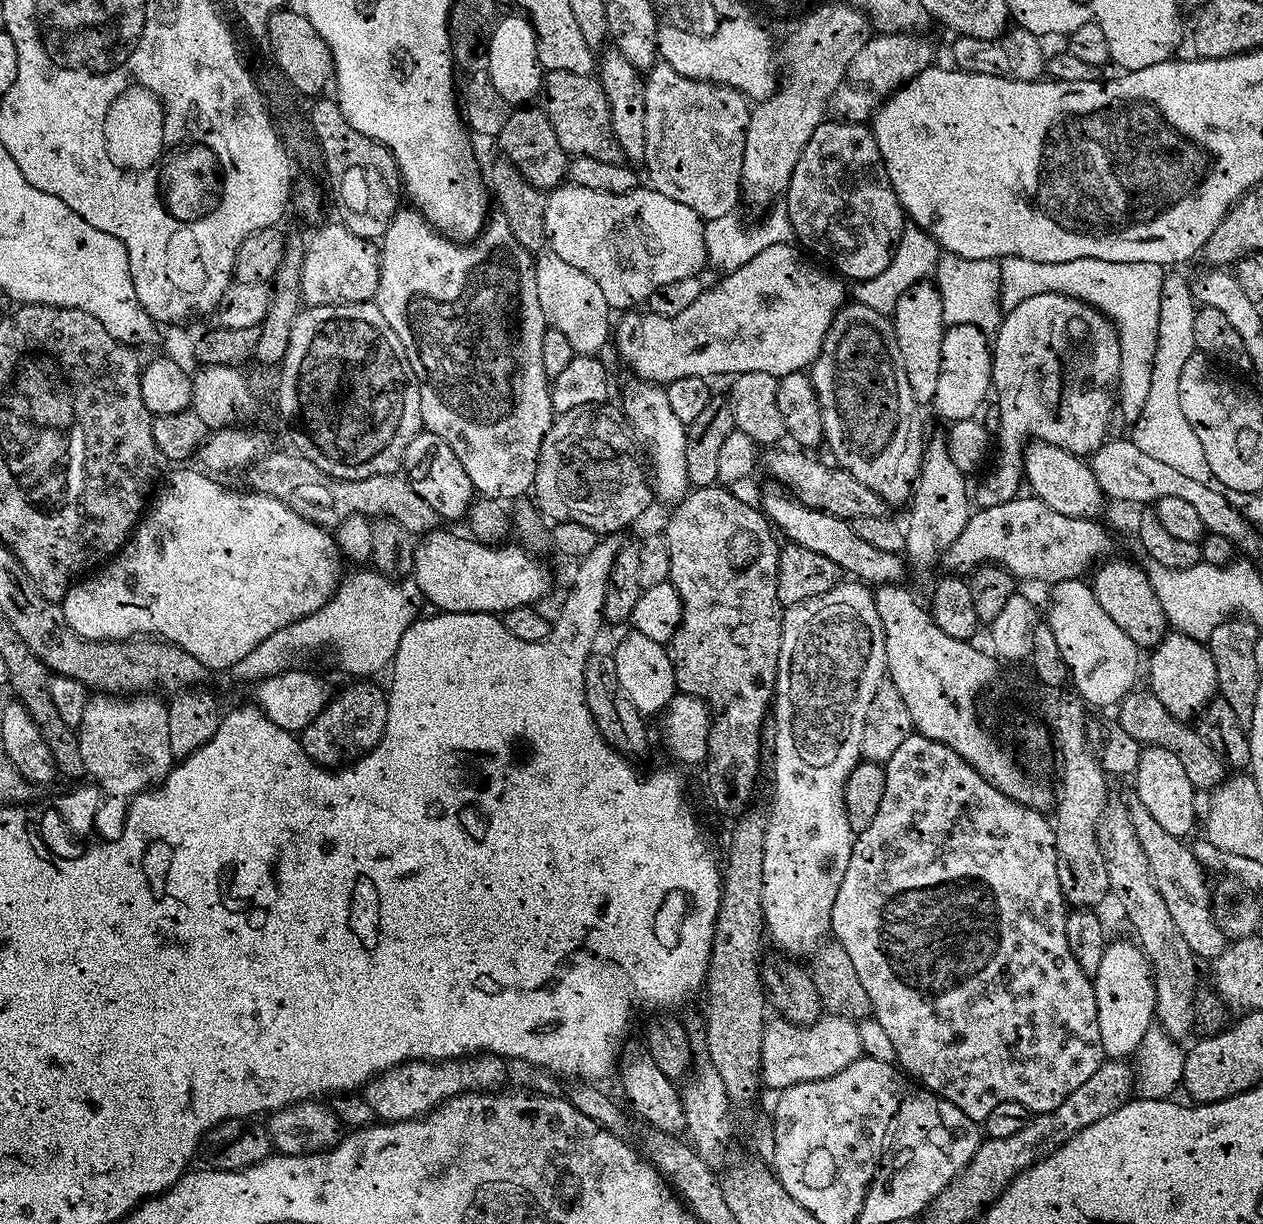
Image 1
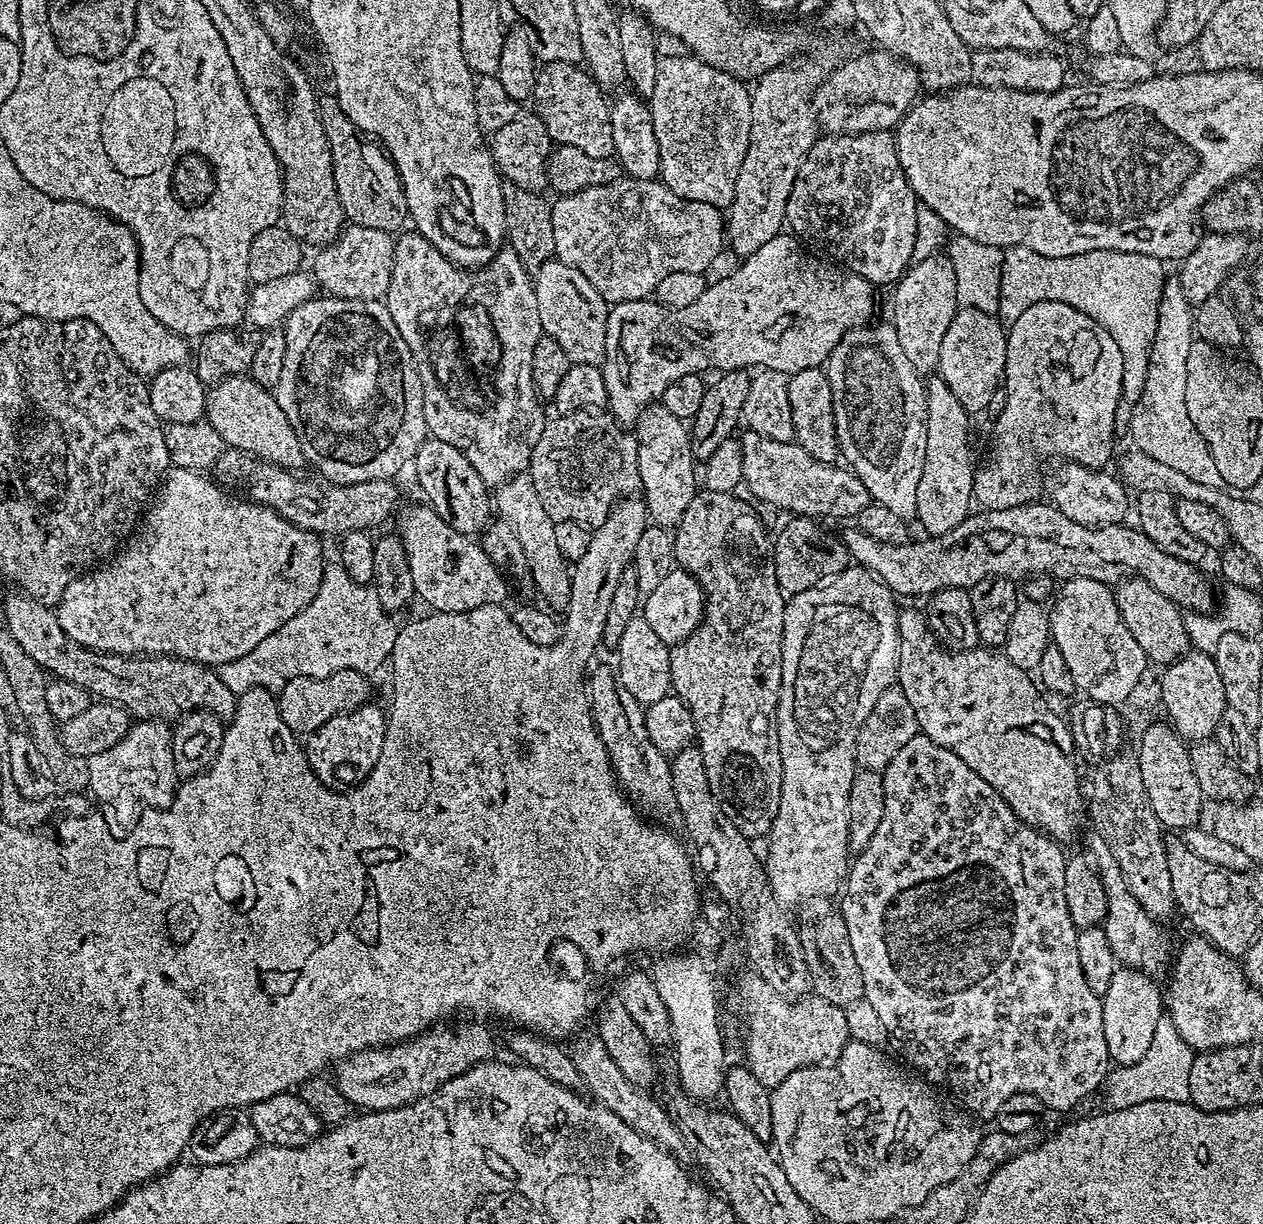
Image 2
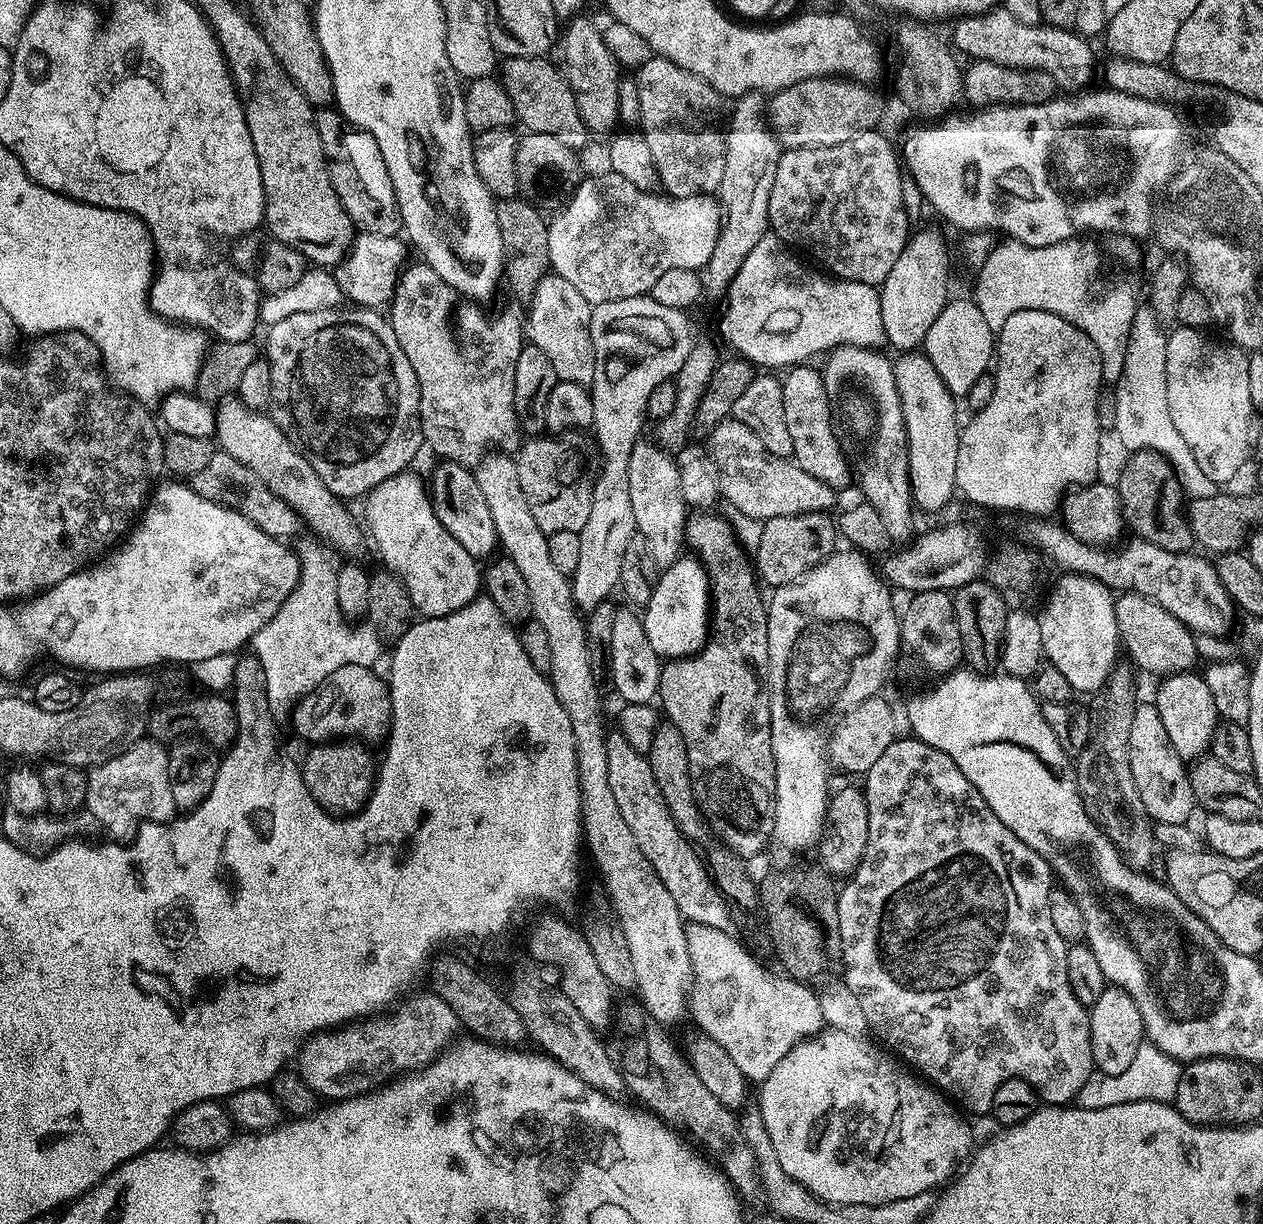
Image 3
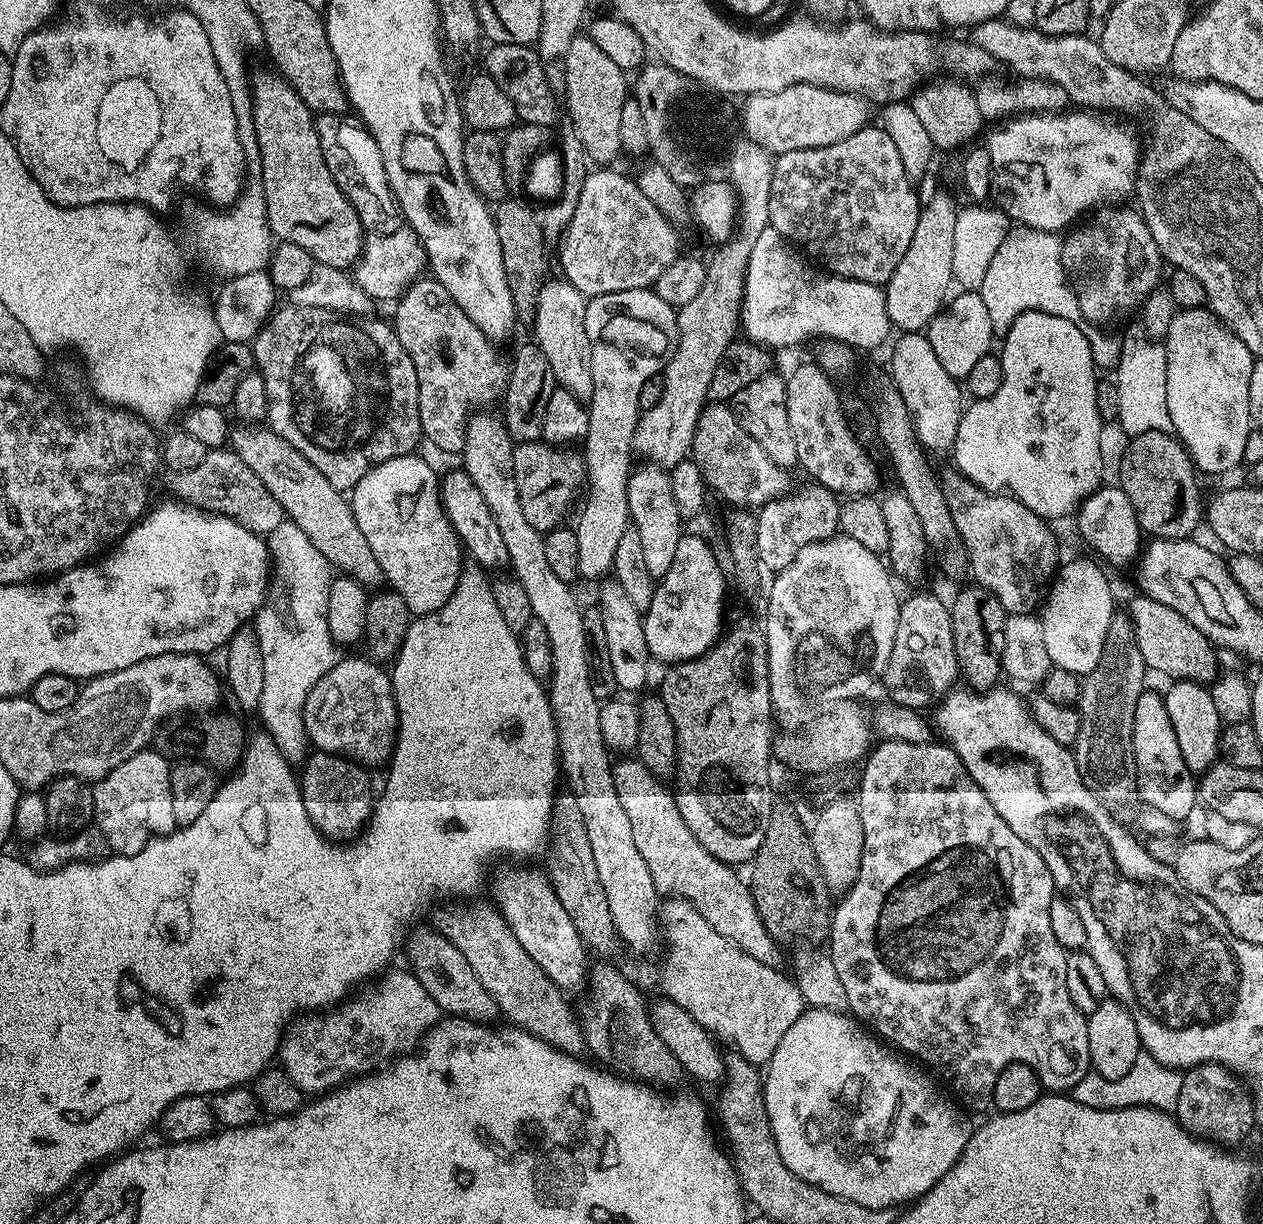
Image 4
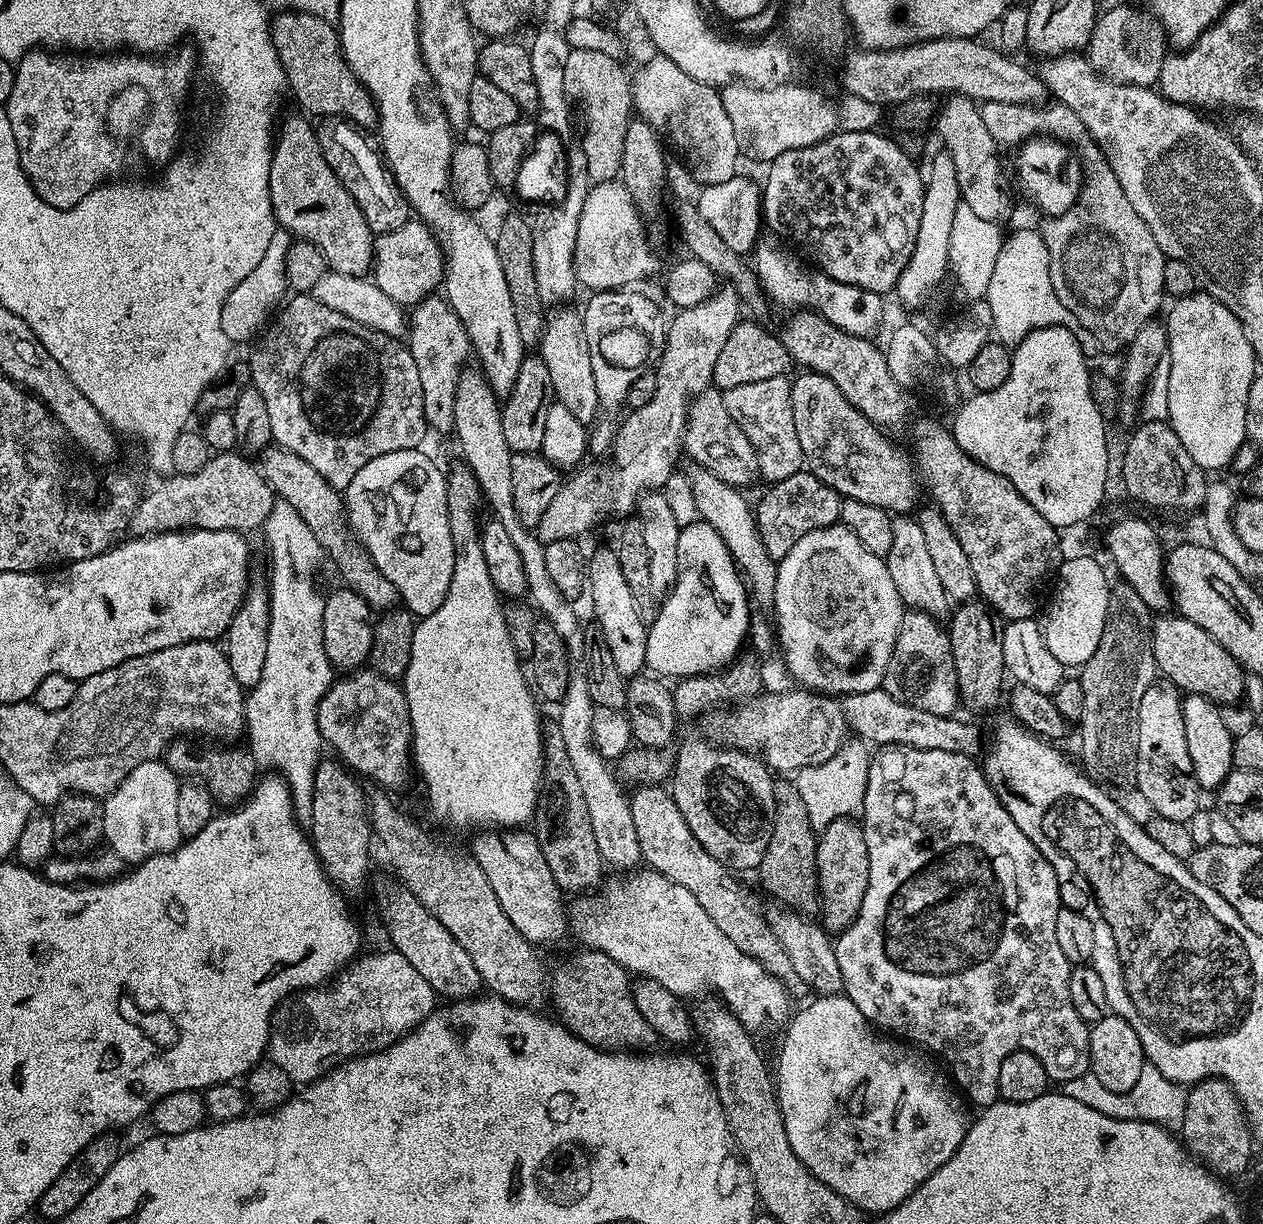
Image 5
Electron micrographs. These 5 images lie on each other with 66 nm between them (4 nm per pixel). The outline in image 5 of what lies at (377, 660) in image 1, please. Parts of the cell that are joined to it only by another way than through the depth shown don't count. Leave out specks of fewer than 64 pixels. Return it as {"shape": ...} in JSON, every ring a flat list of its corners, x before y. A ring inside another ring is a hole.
{"shape":[[277,499,272,505,270,514,266,518,264,527,262,529,262,535,268,539,268,552,272,555,272,580,267,581,268,585,268,602,270,604,270,626,268,627,268,637,266,638,266,662,268,668,262,666,262,678,257,684,250,689,247,693,244,702,244,722,246,725,246,740,249,740,250,751,257,761,263,762,264,760,268,764,273,764,275,771,279,775,284,777,284,781,287,782,288,788,292,792,292,806,296,809,297,817,308,818,312,814,312,795,314,794,314,778,316,777,316,771,320,765,322,759,322,753,320,753,320,747,325,747,325,741,320,736,318,718,316,717,316,711,319,708,320,699,323,698,328,692,328,688,331,687,334,681,334,669,332,664,328,660,328,655,324,649,324,643,322,642,322,610,324,609,324,596,320,588,316,585,316,571,320,568,320,558,322,559,322,551,317,538,314,538,314,530,310,528,303,521,302,515,294,508,294,506,287,503,283,499]]}

